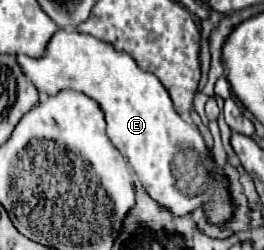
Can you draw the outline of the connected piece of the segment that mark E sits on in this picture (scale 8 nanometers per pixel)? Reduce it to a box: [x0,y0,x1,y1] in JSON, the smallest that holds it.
[17,29,235,227]

